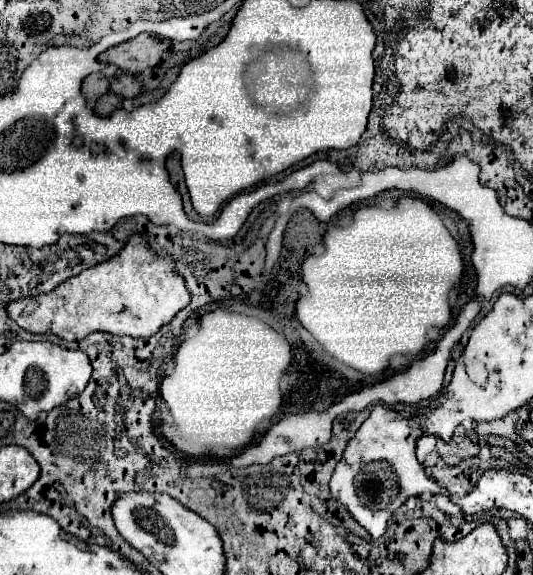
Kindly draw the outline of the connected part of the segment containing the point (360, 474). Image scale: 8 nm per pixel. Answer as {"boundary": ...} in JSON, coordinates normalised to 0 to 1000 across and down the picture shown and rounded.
{"boundary":[[[702,704],[698,718],[657,763],[645,795],[627,816],[619,833],[623,864],[664,896],[664,903],[698,930],[698,937],[720,930],[724,906],[765,864],[784,864],[792,857],[818,861],[822,854],[814,833],[795,823],[792,809],[777,795],[780,763],[807,750],[807,732],[814,729],[750,729],[743,715]]]}

